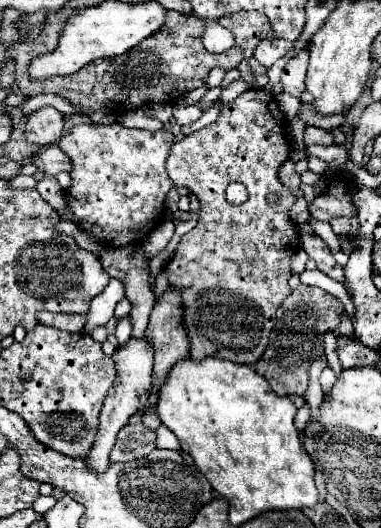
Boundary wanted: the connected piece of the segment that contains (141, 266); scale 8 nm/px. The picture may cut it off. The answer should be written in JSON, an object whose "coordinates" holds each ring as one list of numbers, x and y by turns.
{"coordinates":[[123,246,123,248,107,248,101,256,103,270,111,278,117,278,125,284,125,298,133,304,129,314,133,324,133,336,143,338,145,328,149,324,149,314,155,304,155,296,147,282,149,264,143,252,143,246]]}

